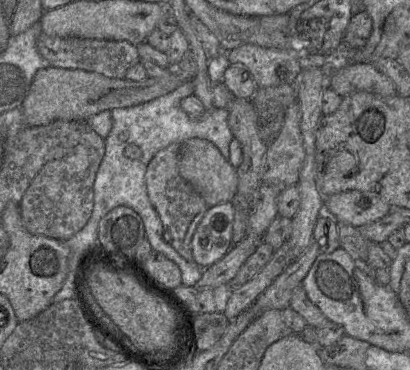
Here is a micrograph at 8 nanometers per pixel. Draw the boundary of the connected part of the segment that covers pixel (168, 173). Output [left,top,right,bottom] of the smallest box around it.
[145,143,209,262]

